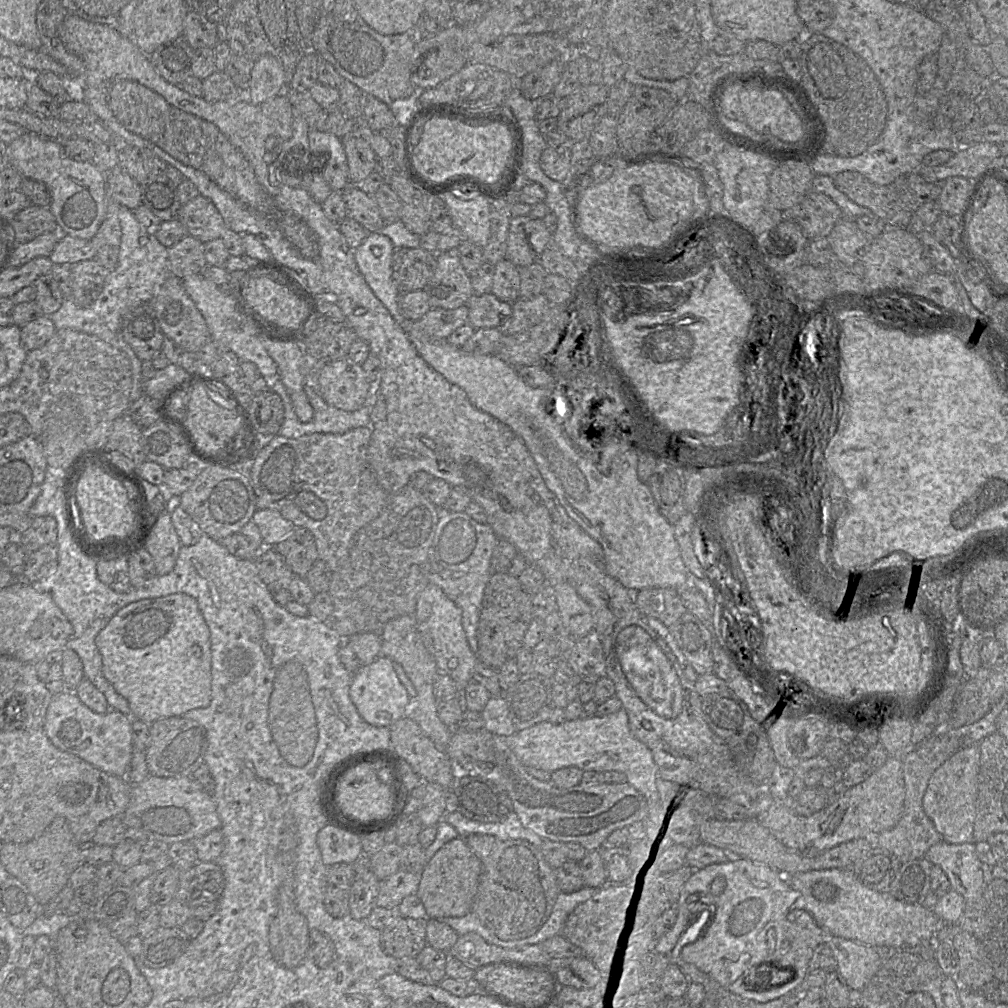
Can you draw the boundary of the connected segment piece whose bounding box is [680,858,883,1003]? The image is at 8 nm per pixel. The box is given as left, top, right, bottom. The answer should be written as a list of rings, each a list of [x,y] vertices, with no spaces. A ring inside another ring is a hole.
[[[739,858],[697,870],[683,886],[681,897],[684,917],[694,913],[688,907],[690,902],[699,901],[705,909],[696,912],[694,918],[699,914],[704,915],[686,932],[689,933],[691,942],[681,946],[680,959],[696,966],[724,989],[744,999],[767,1003],[790,995],[808,974],[809,961],[815,948],[821,943],[830,946],[836,959],[836,969],[850,989],[862,991],[883,963],[874,947],[832,935],[820,927],[813,915],[800,903],[799,895],[790,885],[788,877],[763,863]]]

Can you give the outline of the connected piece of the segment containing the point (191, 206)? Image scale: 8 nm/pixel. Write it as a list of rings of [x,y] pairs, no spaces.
[[[201,195],[181,205],[178,218],[186,227],[188,235],[207,243],[222,239],[226,224],[214,203]]]

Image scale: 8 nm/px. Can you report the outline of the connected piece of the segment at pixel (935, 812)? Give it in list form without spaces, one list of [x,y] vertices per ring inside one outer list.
[[[979,743],[956,751],[931,775],[923,796],[923,809],[932,820],[942,840],[951,844],[974,843],[974,821],[977,812]]]

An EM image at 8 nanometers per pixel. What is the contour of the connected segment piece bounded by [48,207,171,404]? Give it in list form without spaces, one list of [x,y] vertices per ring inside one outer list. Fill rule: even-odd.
[[[120,207],[119,221],[121,243],[118,263],[115,269],[107,272],[103,289],[96,301],[87,308],[81,308],[73,302],[72,298],[64,298],[60,309],[48,317],[53,321],[56,330],[72,329],[96,336],[127,354],[132,368],[131,404],[143,395],[141,388],[143,362],[124,340],[122,335],[123,317],[142,303],[152,303],[160,287],[171,275],[168,248],[163,246],[155,235],[146,231],[135,218],[133,211],[126,207]]]

